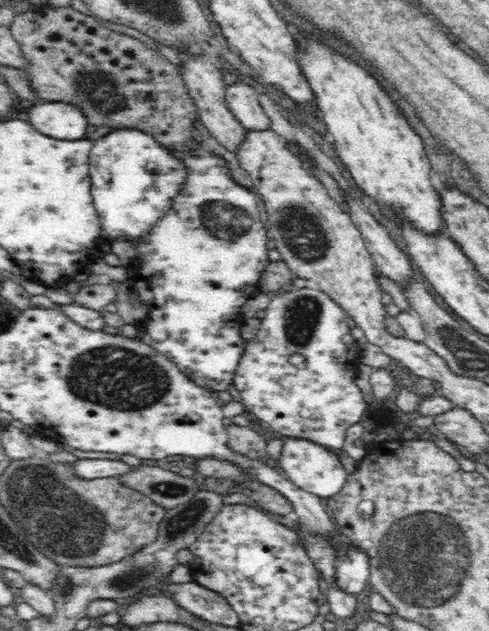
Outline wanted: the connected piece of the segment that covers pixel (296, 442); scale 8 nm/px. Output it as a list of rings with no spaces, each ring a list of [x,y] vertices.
[[[281,437],[281,453],[279,453],[279,463],[277,469],[301,491],[309,491],[313,495],[317,495],[319,499],[333,499],[337,497],[343,489],[345,483],[349,481],[347,471],[343,469],[339,455],[335,451],[331,451],[329,447],[323,447],[319,443],[313,441],[305,441],[305,439],[291,439],[291,437]]]

